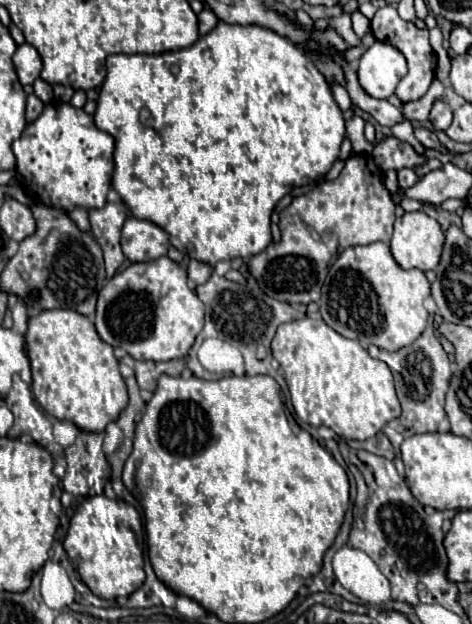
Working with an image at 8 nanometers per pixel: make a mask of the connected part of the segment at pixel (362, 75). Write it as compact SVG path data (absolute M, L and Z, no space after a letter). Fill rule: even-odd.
M375 42L361 58L357 78L361 88L373 98L389 98L395 94L399 80L405 76L405 56L391 44Z

